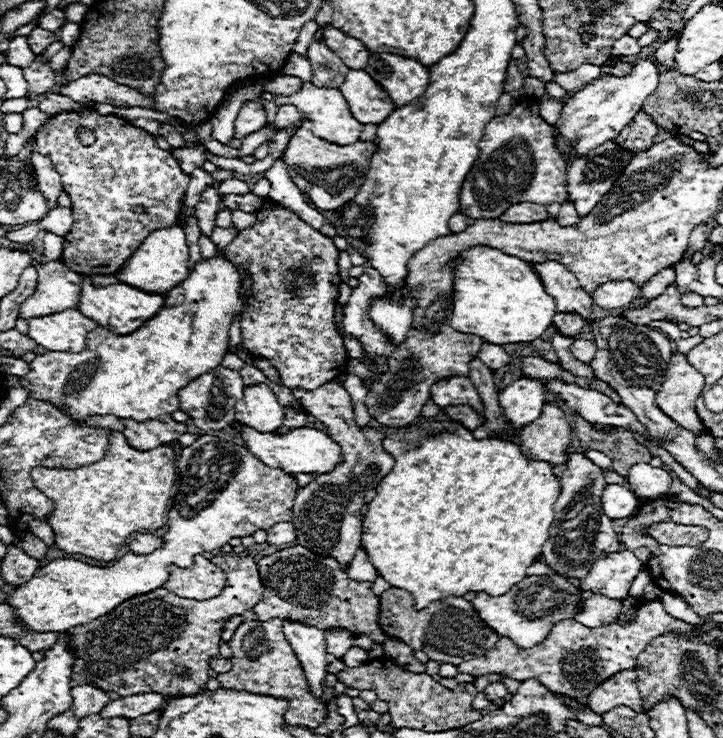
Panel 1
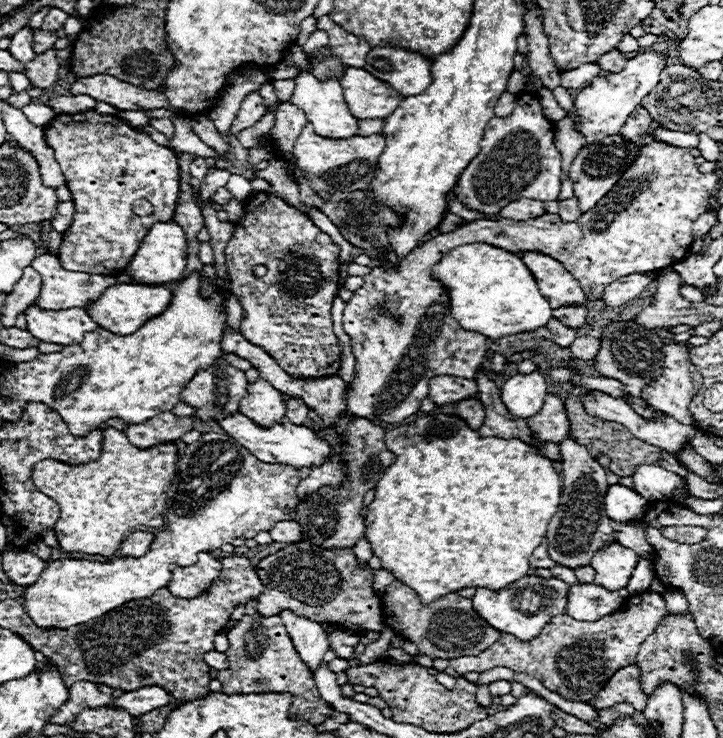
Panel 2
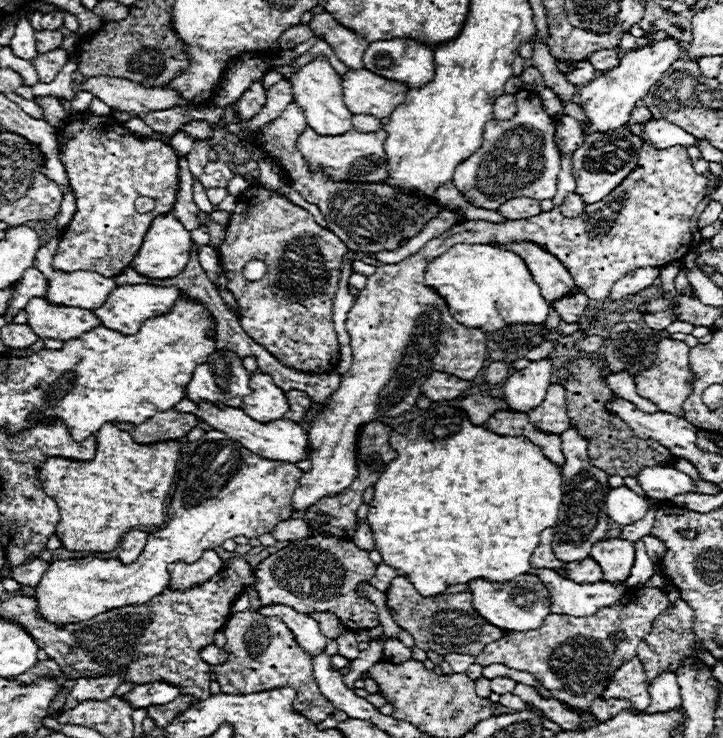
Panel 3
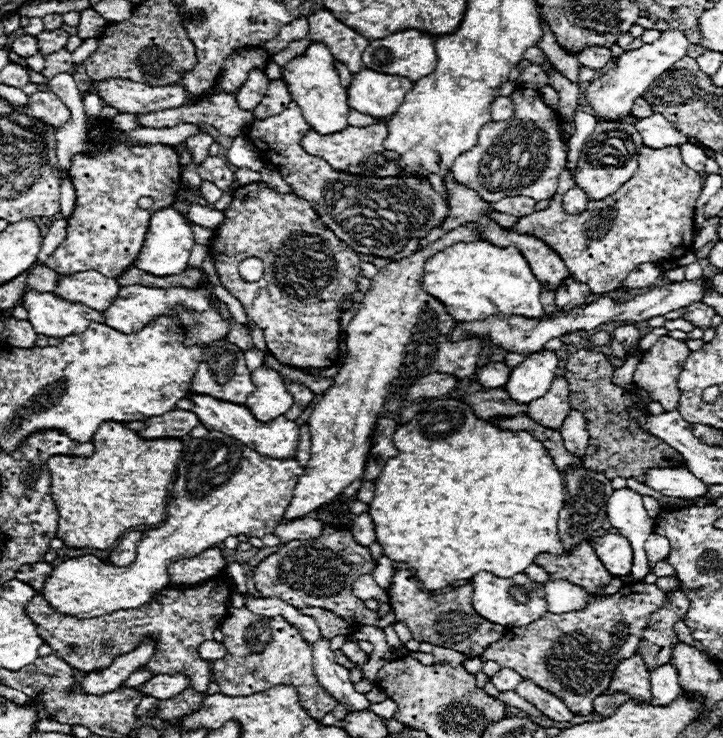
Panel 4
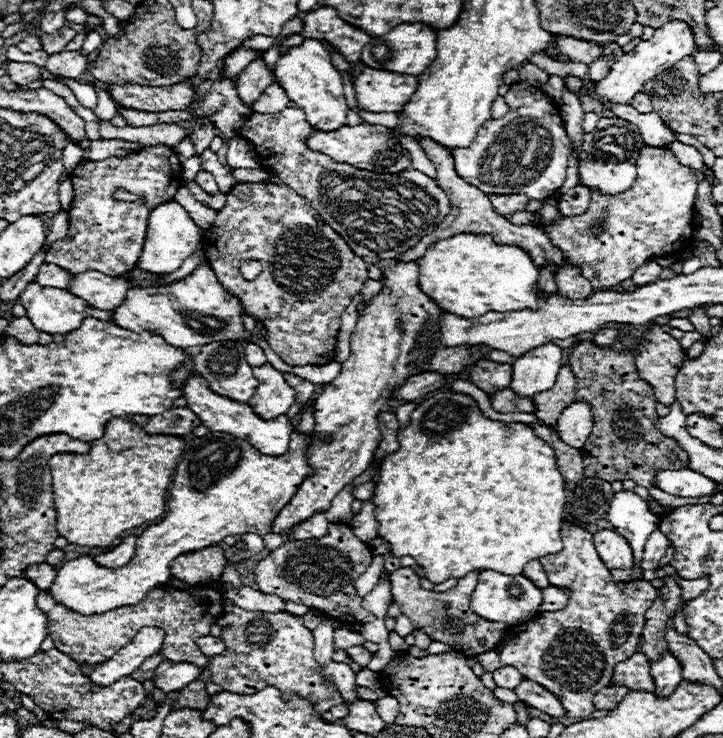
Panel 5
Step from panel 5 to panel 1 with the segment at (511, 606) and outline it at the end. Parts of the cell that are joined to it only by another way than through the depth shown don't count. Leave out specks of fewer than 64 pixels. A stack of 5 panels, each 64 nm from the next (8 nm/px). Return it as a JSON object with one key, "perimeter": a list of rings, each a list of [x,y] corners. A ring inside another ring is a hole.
{"perimeter":[[[528,576],[520,584],[512,586],[504,596],[488,596],[486,592],[478,592],[472,606],[498,636],[506,636],[518,648],[528,650],[540,644],[550,634],[554,624],[576,616],[580,610],[580,594],[576,592],[576,586],[562,576]]]}

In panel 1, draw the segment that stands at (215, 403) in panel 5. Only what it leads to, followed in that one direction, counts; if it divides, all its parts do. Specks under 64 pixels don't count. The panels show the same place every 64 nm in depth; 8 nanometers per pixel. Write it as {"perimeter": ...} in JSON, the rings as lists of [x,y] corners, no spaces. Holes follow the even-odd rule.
{"perimeter":[[[244,426],[242,440],[246,442],[248,450],[252,454],[256,454],[264,464],[268,464],[270,468],[280,468],[282,472],[286,472],[290,476],[328,474],[342,462],[340,446],[326,432],[316,430],[316,428],[294,428],[288,434],[280,436],[276,432],[262,434],[262,432],[256,432],[256,430]]]}

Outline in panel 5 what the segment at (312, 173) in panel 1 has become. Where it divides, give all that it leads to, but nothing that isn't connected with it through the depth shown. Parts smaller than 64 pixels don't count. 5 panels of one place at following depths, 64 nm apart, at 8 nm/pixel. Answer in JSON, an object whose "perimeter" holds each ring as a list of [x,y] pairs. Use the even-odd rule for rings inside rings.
{"perimeter":[[[358,124],[358,126],[344,126],[336,132],[316,132],[306,140],[306,146],[314,152],[322,152],[326,156],[330,156],[334,162],[342,162],[342,164],[350,164],[358,170],[368,170],[368,172],[376,172],[376,174],[396,174],[406,170],[412,160],[410,154],[406,150],[400,148],[388,148],[390,130],[386,126],[372,126],[372,124]]]}

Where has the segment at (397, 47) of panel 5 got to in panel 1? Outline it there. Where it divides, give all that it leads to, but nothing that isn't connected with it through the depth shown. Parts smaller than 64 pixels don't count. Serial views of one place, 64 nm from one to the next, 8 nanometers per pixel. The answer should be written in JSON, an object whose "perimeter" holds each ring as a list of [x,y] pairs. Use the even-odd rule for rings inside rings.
{"perimeter":[[[372,54],[364,70],[386,90],[394,108],[410,104],[428,88],[428,68],[412,58],[402,58],[396,54]]]}

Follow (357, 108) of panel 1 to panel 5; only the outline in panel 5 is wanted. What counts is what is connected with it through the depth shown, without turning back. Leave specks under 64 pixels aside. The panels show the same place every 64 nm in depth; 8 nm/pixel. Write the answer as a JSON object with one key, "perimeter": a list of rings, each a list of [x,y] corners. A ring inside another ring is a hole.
{"perimeter":[[[364,68],[354,80],[356,104],[366,112],[400,112],[416,88],[416,76],[372,68]]]}

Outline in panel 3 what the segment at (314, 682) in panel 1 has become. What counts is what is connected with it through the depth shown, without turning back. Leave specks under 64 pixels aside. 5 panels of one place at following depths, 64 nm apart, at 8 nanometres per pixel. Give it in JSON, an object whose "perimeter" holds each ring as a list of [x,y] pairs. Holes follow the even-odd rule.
{"perimeter":[[[284,604],[278,606],[268,606],[268,608],[260,608],[258,610],[264,616],[280,616],[284,620],[284,624],[288,626],[288,630],[292,630],[296,642],[300,644],[300,648],[310,656],[318,656],[320,652],[324,652],[326,644],[330,642],[322,632],[320,626],[314,618],[306,616],[306,614],[298,614],[294,608],[288,608]]]}

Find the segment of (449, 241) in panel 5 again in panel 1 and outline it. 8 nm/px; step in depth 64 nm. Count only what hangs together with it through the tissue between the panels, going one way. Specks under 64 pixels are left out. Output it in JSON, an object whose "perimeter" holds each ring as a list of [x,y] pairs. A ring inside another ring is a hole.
{"perimeter":[[[478,246],[466,250],[454,270],[452,328],[476,334],[490,344],[518,344],[540,338],[554,322],[556,302],[546,294],[532,266],[498,248]]]}

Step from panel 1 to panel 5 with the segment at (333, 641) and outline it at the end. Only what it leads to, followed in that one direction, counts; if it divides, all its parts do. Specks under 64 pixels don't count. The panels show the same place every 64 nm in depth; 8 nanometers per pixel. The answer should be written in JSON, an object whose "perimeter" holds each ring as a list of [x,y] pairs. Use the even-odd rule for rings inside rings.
{"perimeter":[[[350,646],[350,648],[346,648],[346,654],[356,662],[356,664],[360,664],[362,668],[370,662],[370,658],[372,658],[372,654],[366,650],[366,648],[362,648],[362,646]]]}

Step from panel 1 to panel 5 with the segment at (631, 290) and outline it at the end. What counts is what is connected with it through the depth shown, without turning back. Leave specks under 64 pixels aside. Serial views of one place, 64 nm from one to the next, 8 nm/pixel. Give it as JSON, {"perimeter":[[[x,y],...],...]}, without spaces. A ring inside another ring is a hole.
{"perimeter":[[[650,260],[648,264],[642,264],[640,268],[636,268],[636,272],[632,274],[632,282],[636,286],[644,286],[644,284],[652,284],[660,278],[660,272],[662,272],[662,266],[654,260]]]}

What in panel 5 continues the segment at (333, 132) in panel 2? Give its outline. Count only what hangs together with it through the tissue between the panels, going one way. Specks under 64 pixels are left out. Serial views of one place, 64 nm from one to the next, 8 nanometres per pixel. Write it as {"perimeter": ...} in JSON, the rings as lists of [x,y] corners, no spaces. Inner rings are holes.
{"perimeter":[[[306,38],[302,46],[290,48],[290,52],[278,60],[274,78],[288,92],[288,98],[306,114],[306,120],[316,130],[332,132],[346,124],[348,104],[344,98],[342,78],[340,72],[332,66],[332,56],[320,40]]]}

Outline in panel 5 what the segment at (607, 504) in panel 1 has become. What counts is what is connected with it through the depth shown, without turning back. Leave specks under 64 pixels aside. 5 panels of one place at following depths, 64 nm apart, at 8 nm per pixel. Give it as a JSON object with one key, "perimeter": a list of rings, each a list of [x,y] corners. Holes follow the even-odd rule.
{"perimeter":[[[620,490],[610,500],[608,522],[620,536],[624,536],[634,552],[634,568],[640,568],[644,558],[644,544],[648,536],[658,528],[658,516],[652,514],[646,502],[634,494]]]}

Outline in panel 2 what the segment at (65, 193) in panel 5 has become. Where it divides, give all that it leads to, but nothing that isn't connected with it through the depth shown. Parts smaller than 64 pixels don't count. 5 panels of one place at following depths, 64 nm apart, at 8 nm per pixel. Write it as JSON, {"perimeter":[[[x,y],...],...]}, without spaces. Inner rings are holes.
{"perimeter":[[[60,202],[56,208],[56,214],[50,218],[52,230],[64,234],[66,228],[72,224],[72,216],[74,216],[74,204],[72,202]]]}

